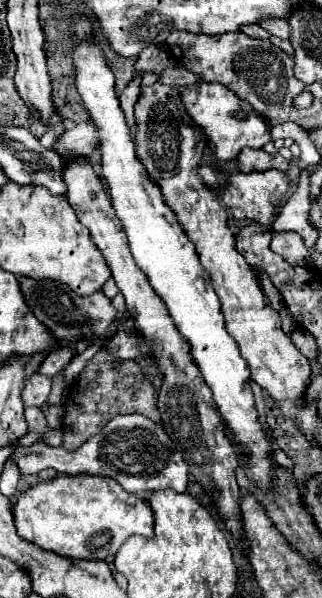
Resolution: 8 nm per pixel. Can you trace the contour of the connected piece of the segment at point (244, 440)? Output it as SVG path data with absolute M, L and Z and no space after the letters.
M76 16L70 24L74 32L74 64L76 64L76 86L88 108L92 122L100 132L100 154L102 172L110 188L110 198L114 210L124 224L132 256L140 270L148 276L156 294L164 300L168 314L172 316L178 332L190 342L192 358L196 360L206 384L214 392L214 402L222 420L230 426L236 442L248 454L248 478L258 486L268 490L274 480L274 456L258 414L254 408L254 396L250 392L250 368L240 356L236 340L226 332L220 300L212 288L208 272L202 268L196 248L178 226L174 212L164 204L162 192L150 182L142 162L134 154L134 142L126 126L120 102L114 94L114 80L108 64L104 64L104 54L98 44L92 42L92 22Z

